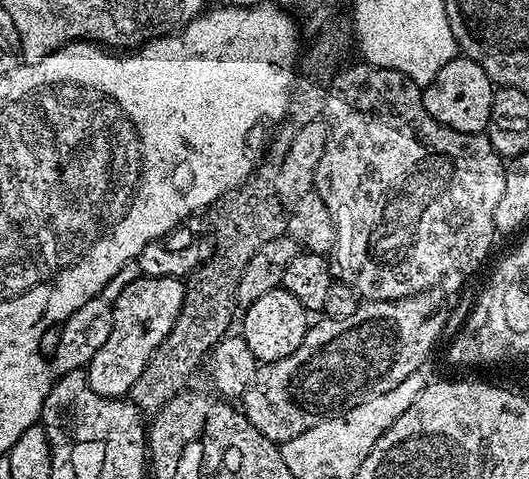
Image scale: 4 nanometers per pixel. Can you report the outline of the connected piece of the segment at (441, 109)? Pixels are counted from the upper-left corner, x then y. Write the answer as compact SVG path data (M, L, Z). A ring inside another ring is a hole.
M456 56L448 64L444 64L444 68L436 72L434 79L422 92L424 108L428 108L428 112L441 126L465 134L480 134L489 127L495 97L495 83L491 82L480 64L465 56Z

